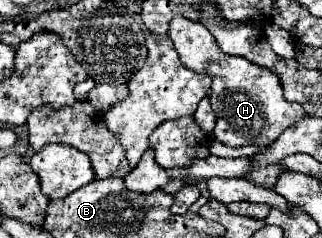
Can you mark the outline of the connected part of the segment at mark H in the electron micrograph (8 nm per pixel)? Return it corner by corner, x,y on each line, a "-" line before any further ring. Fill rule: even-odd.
175,16
169,22
169,38
175,44
179,60
193,72
211,76
211,104
217,116
213,136
227,146
247,146
247,140
275,140
283,130
305,116
299,104
291,104
283,98
279,76
263,66
247,62
247,58
235,58
223,54
203,24
185,16

